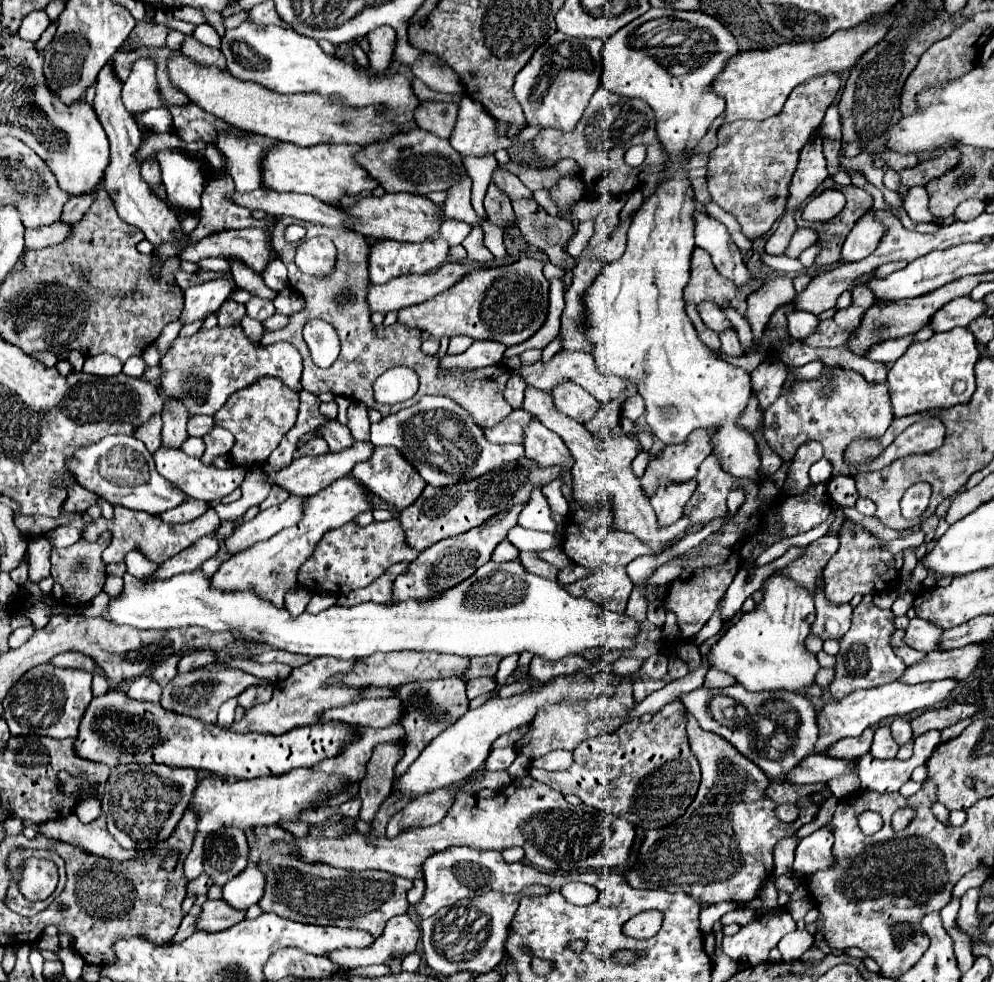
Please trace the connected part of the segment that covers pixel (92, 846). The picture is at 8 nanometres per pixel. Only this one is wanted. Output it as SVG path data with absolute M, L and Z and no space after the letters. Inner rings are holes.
M76 814L62 820L52 820L38 826L38 832L46 838L56 838L60 842L78 846L84 852L106 856L110 860L130 860L134 852L124 850L106 830L104 816L92 824L82 824Z

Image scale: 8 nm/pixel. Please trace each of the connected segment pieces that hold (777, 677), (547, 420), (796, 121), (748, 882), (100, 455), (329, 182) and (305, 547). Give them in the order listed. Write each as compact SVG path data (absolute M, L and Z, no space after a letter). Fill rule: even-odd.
M782 574L768 576L762 584L762 594L764 600L756 604L756 610L744 614L728 628L720 642L716 642L710 654L710 666L732 674L736 682L746 686L750 692L806 690L812 686L820 668L816 656L804 646L810 632L810 624L804 618L815 611L814 596Z
M532 386L526 388L524 408L530 414L534 414L546 428L554 430L566 442L568 450L576 458L576 464L572 468L572 482L574 482L576 500L586 502L586 504L594 504L600 498L604 498L606 494L610 494L612 502L614 502L614 514L616 514L614 526L618 530L626 530L626 532L638 536L654 552L660 552L670 538L674 538L676 534L680 534L688 526L688 518L686 520L680 518L676 524L672 524L668 528L656 526L652 506L650 506L648 498L644 498L644 490L640 490L640 478L632 472L632 460L638 454L638 442L632 436L622 436L620 434L620 438L612 438L612 442L602 442L596 436L588 434L588 430L582 424L578 424L572 418L560 414L552 406L550 394L546 394L544 390L536 390Z
M824 74L800 84L786 100L780 114L766 120L736 120L718 130L718 148L708 158L708 192L712 200L734 214L742 232L756 240L770 232L774 222L784 214L788 186L798 166L800 150L818 132L826 108L840 90L838 74Z
M688 714L688 738L690 738L690 748L702 768L702 782L700 782L696 800L686 810L686 814L678 818L672 826L666 826L660 830L646 830L640 844L640 856L636 864L630 870L626 870L624 876L628 884L634 888L660 888L668 892L682 890L706 906L722 900L748 904L758 896L758 890L764 878L772 874L772 868L774 868L772 850L778 844L778 840L794 834L806 822L812 822L820 808L812 802L810 796L802 798L798 800L800 818L794 824L780 822L774 814L776 802L764 796L764 790L768 788L768 778L760 770L760 766L756 766L752 760L742 756L730 742L726 742L718 734L702 730L696 718L692 718L690 714Z
M108 436L92 446L80 446L68 462L66 472L76 478L76 484L98 494L112 506L124 506L130 510L142 510L148 514L162 514L180 506L186 500L182 490L176 490L166 478L156 474L156 466L146 446L134 436Z
M274 144L262 158L262 184L276 192L298 192L320 198L322 202L338 202L342 194L358 194L374 190L378 182L366 174L356 162L354 154L358 146L344 144L320 144L300 148L296 144Z
M344 476L332 482L332 486L326 486L324 490L320 490L318 494L304 498L304 514L296 526L284 528L272 538L258 542L256 546L250 546L248 550L228 560L222 568L218 568L216 576L212 578L212 584L220 590L246 590L248 586L252 586L274 606L282 608L284 592L296 584L296 570L300 568L304 558L308 558L314 552L322 534L344 526L364 510L372 510L372 506L368 504L366 488L356 478Z

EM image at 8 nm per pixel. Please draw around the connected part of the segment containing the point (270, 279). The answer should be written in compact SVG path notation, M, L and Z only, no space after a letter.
M282 260L270 262L268 268L262 272L262 276L264 276L264 282L276 292L280 292L282 288L288 286L288 271L286 266L282 264Z

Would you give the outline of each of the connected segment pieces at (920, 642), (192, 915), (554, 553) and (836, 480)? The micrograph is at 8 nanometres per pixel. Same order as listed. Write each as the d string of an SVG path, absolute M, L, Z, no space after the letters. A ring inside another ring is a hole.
M912 618L908 628L906 628L904 642L914 650L932 652L932 650L938 650L940 634L942 634L942 628L930 624L930 622L922 620L922 618Z
M192 906L192 910L188 912L188 916L182 920L182 924L180 924L176 936L172 938L172 942L182 942L182 940L186 940L190 934L196 932L196 918L200 916L200 910L202 910L200 906Z
M560 548L542 550L542 552L538 552L538 558L540 558L540 560L544 560L544 562L548 562L548 564L552 564L552 566L556 566L558 570L560 570L560 568L566 568L566 566L570 566L570 564L572 564L572 562L568 560L568 556L566 556Z
M834 476L828 482L828 494L836 504L844 504L844 506L854 506L858 500L854 478L850 476Z

